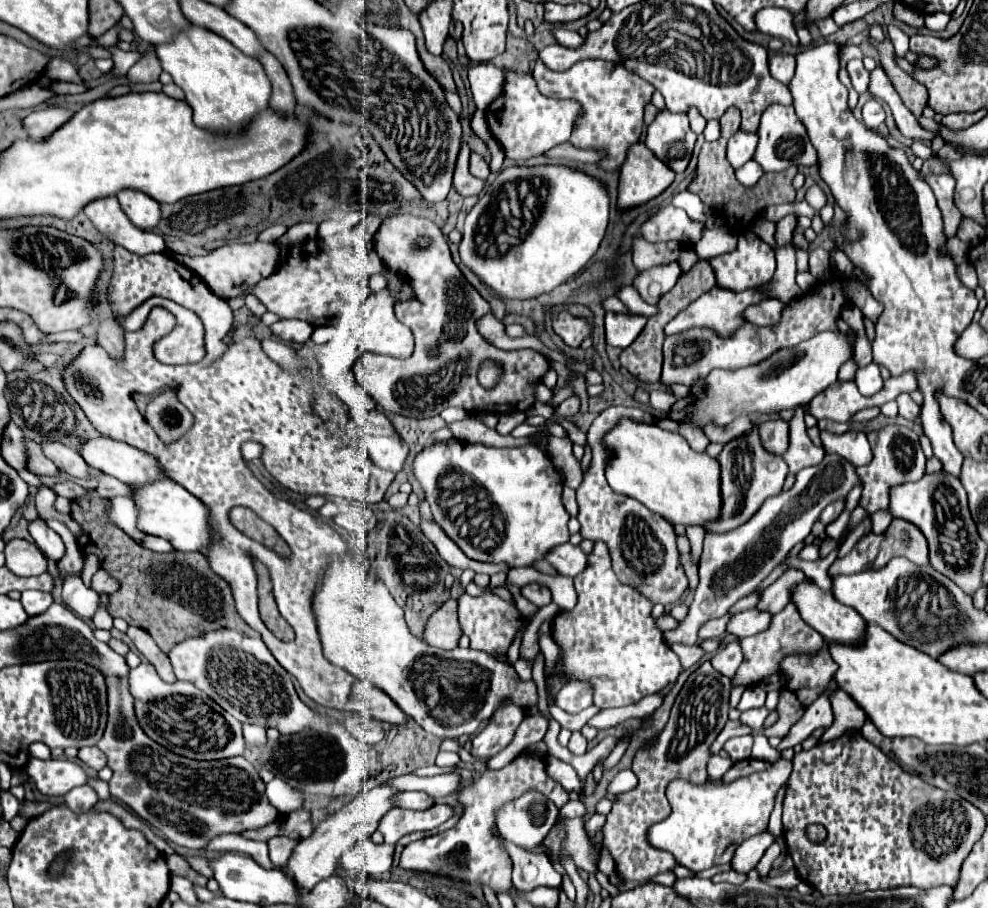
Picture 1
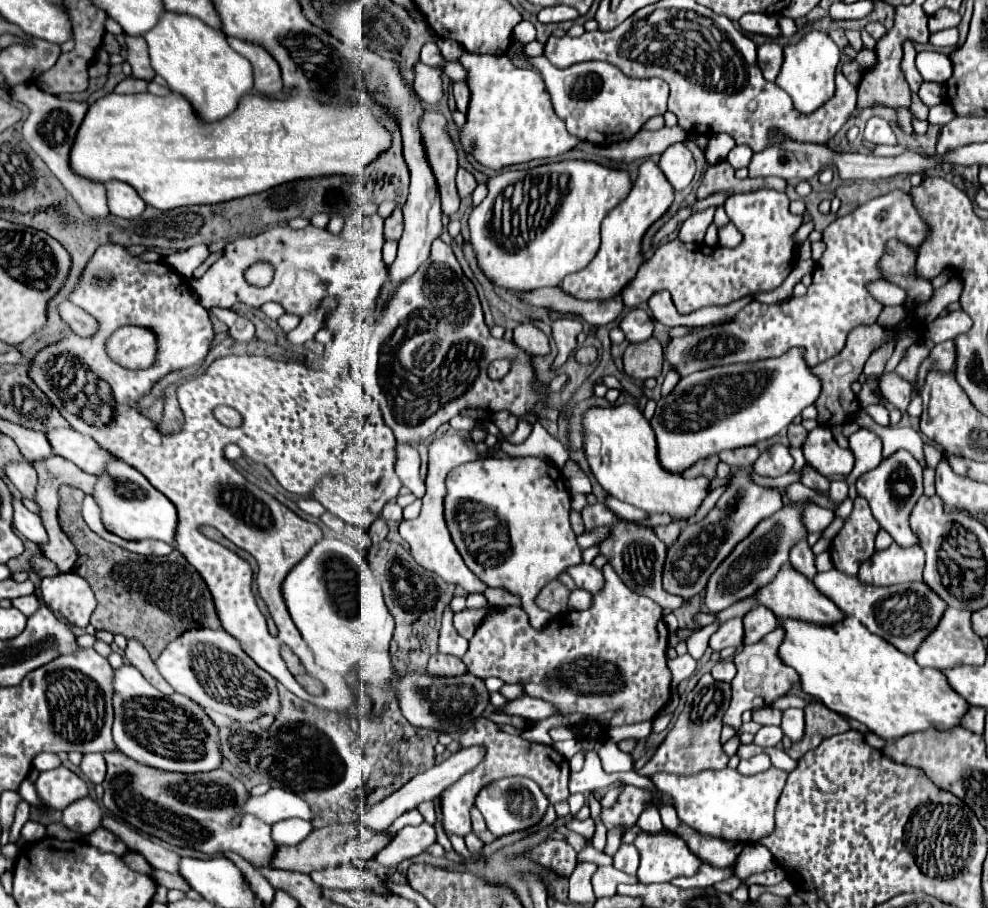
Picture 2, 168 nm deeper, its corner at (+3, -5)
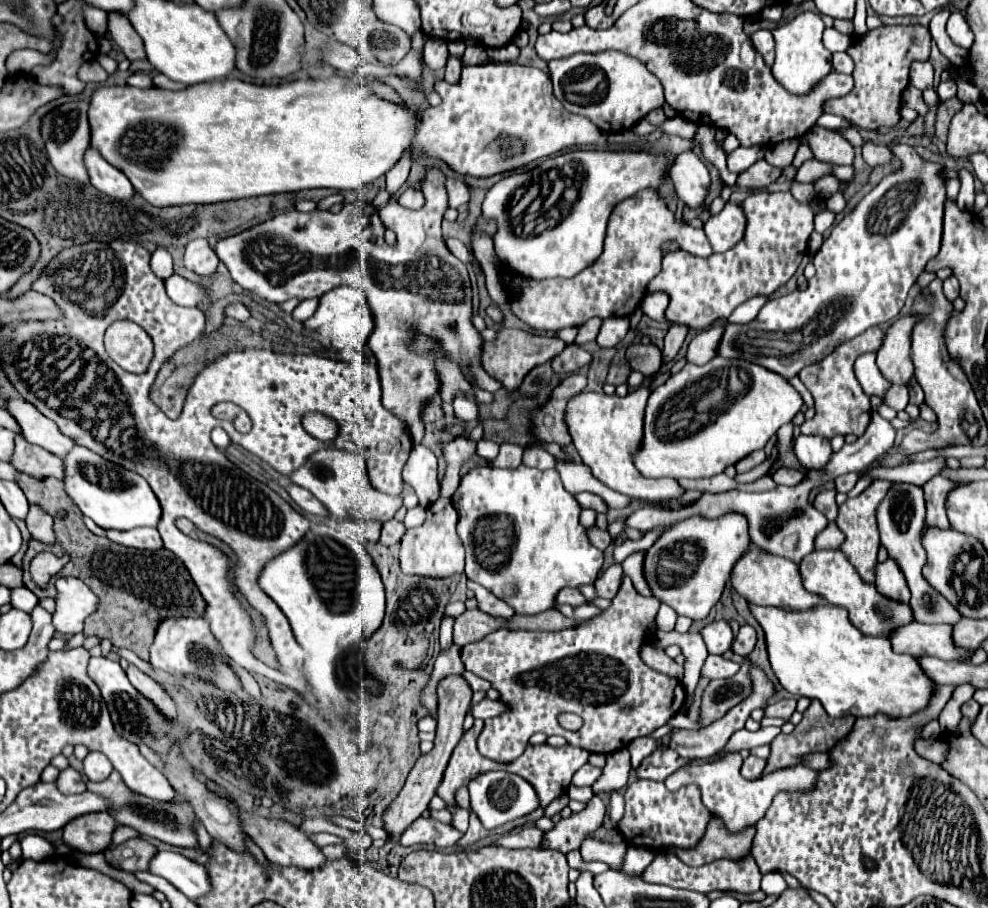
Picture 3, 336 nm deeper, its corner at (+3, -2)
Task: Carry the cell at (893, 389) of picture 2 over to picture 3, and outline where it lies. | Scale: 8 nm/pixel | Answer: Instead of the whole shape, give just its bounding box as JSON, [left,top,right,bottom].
[877,316,922,386]

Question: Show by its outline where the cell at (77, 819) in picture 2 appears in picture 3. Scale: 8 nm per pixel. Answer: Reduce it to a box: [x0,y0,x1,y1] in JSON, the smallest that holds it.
[63,812,117,852]

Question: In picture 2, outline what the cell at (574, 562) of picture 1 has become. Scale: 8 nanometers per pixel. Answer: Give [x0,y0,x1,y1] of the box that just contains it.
[569,563,605,595]

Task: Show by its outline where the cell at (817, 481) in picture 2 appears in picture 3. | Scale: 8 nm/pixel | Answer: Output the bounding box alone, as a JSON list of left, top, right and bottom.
[813,488,837,522]

